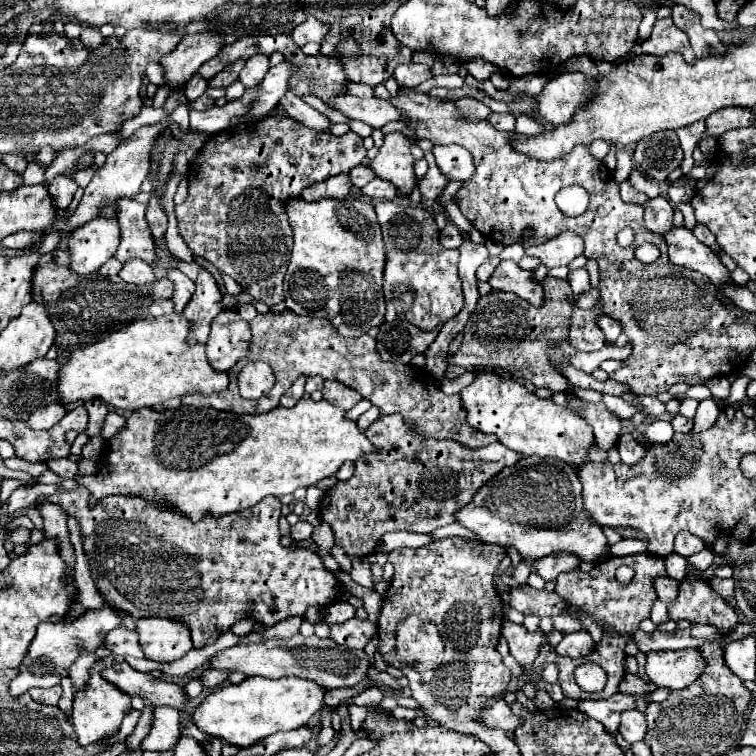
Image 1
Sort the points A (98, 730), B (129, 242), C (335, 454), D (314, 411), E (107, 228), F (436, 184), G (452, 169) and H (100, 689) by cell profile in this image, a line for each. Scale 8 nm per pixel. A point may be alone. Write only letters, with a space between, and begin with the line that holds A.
A H
B
C D
E
F
G

